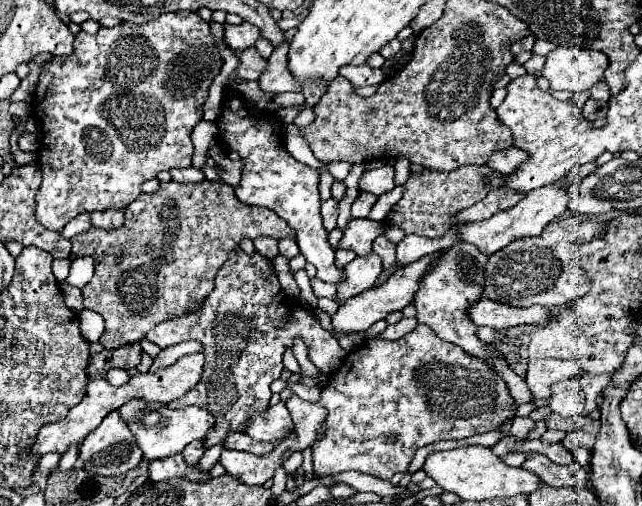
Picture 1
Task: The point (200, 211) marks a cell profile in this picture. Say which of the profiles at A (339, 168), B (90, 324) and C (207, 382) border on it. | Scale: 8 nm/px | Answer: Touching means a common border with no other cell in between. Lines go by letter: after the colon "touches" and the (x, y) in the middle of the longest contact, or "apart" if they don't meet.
A: apart
B: touches (100, 316)
C: touches (204, 297)

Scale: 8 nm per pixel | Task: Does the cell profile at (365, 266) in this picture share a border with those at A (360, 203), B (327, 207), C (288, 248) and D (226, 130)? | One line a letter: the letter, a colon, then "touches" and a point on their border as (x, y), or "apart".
A: apart
B: apart
C: apart
D: touches (342, 279)

